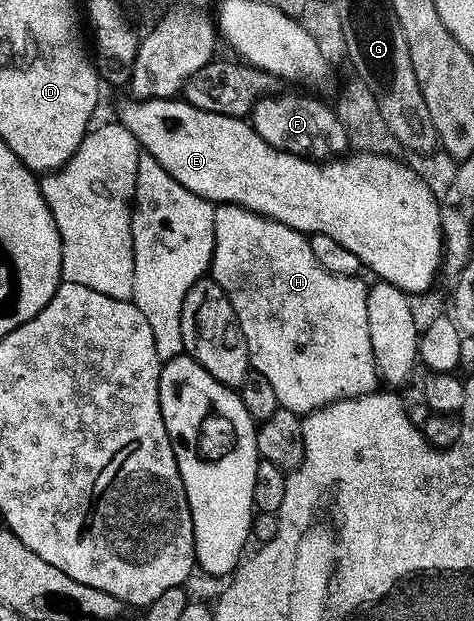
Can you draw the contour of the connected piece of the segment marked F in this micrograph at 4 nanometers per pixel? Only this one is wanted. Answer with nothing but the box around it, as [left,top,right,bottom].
[251,92,350,160]

